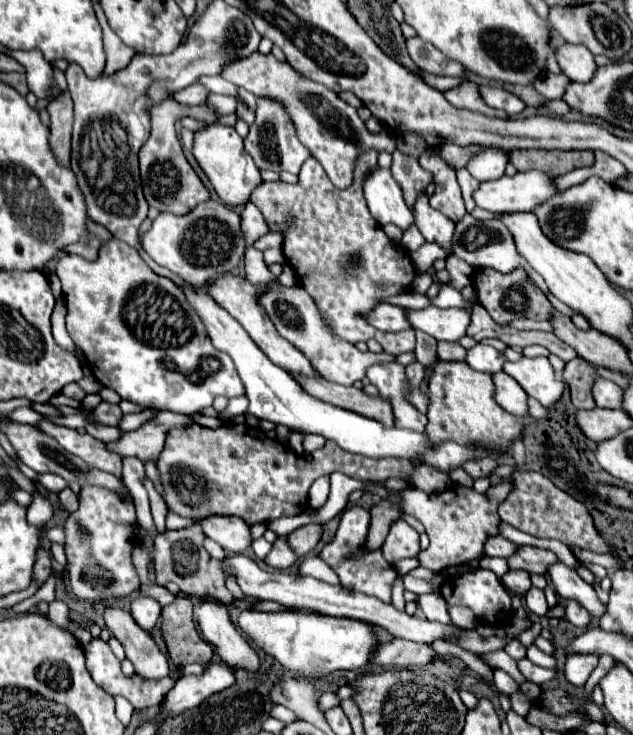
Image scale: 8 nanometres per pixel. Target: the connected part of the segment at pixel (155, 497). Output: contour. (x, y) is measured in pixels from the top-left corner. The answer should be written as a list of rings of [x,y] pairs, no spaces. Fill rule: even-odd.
[[[146,480],[146,490],[148,490],[148,496],[150,496],[150,508],[152,508],[152,516],[154,516],[154,524],[158,528],[158,532],[164,532],[166,530],[166,514],[168,514],[168,506],[166,502],[162,500],[162,496],[156,492],[152,480]]]

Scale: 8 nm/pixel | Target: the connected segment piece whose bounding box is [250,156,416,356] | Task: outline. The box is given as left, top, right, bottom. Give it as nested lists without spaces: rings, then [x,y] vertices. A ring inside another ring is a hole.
[[[362,156],[356,162],[356,170],[354,170],[356,174],[354,174],[352,186],[346,190],[338,190],[338,188],[334,188],[330,178],[326,178],[326,172],[322,170],[320,162],[310,158],[302,164],[298,184],[262,182],[254,188],[250,202],[260,208],[270,232],[282,234],[284,258],[288,264],[292,264],[298,284],[314,298],[314,302],[320,310],[320,316],[322,316],[324,324],[332,330],[332,334],[336,334],[338,338],[342,338],[350,344],[358,344],[358,342],[366,342],[366,340],[374,338],[376,342],[382,344],[384,352],[398,356],[402,352],[414,350],[414,344],[416,344],[414,330],[388,334],[388,332],[382,332],[382,330],[370,326],[366,322],[366,316],[370,310],[374,310],[386,298],[406,294],[412,288],[412,282],[416,278],[416,268],[414,268],[410,254],[384,234],[382,226],[374,220],[374,216],[368,210],[362,182],[364,182],[364,176],[368,176],[372,168],[376,168],[376,160],[364,160],[364,156]]]

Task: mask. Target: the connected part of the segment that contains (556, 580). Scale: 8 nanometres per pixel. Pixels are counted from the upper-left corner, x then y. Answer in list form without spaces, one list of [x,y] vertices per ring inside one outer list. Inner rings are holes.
[[[558,560],[558,562],[548,566],[548,576],[550,576],[550,582],[556,588],[556,594],[560,598],[578,600],[594,616],[604,614],[606,608],[600,604],[600,600],[596,596],[596,590],[590,584],[586,584],[574,568],[570,568],[562,560]]]

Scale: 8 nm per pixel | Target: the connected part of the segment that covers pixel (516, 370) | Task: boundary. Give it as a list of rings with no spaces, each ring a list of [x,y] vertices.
[[[522,358],[518,362],[508,362],[504,372],[510,374],[528,396],[536,398],[542,406],[552,406],[560,400],[564,392],[564,382],[556,378],[548,358]]]

